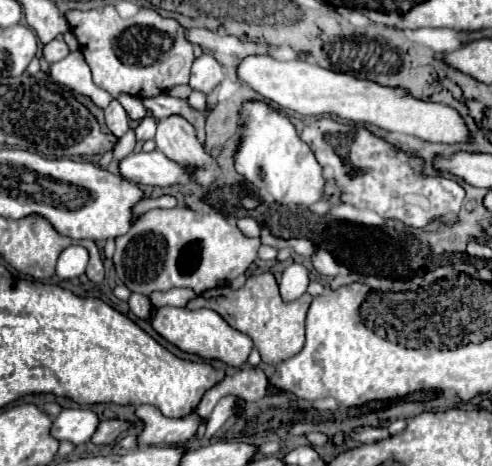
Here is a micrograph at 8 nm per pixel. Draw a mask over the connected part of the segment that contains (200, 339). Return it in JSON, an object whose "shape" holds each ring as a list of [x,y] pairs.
{"shape":[[[157,307],[151,325],[163,339],[177,345],[181,351],[197,353],[203,359],[219,359],[231,367],[243,365],[251,353],[251,347],[253,347],[253,341],[245,333],[229,327],[229,323],[219,313],[215,313],[213,309],[189,311],[185,307],[183,309],[179,309],[179,307]]]}

